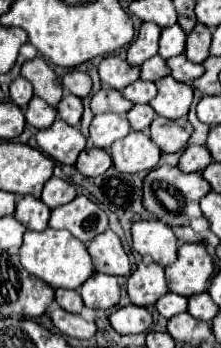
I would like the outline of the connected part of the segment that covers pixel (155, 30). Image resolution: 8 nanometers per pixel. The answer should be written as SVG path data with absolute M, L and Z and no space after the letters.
M143 23L137 39L131 43L127 51L127 63L141 65L143 61L151 59L157 53L159 33L161 33L161 27L157 23Z

